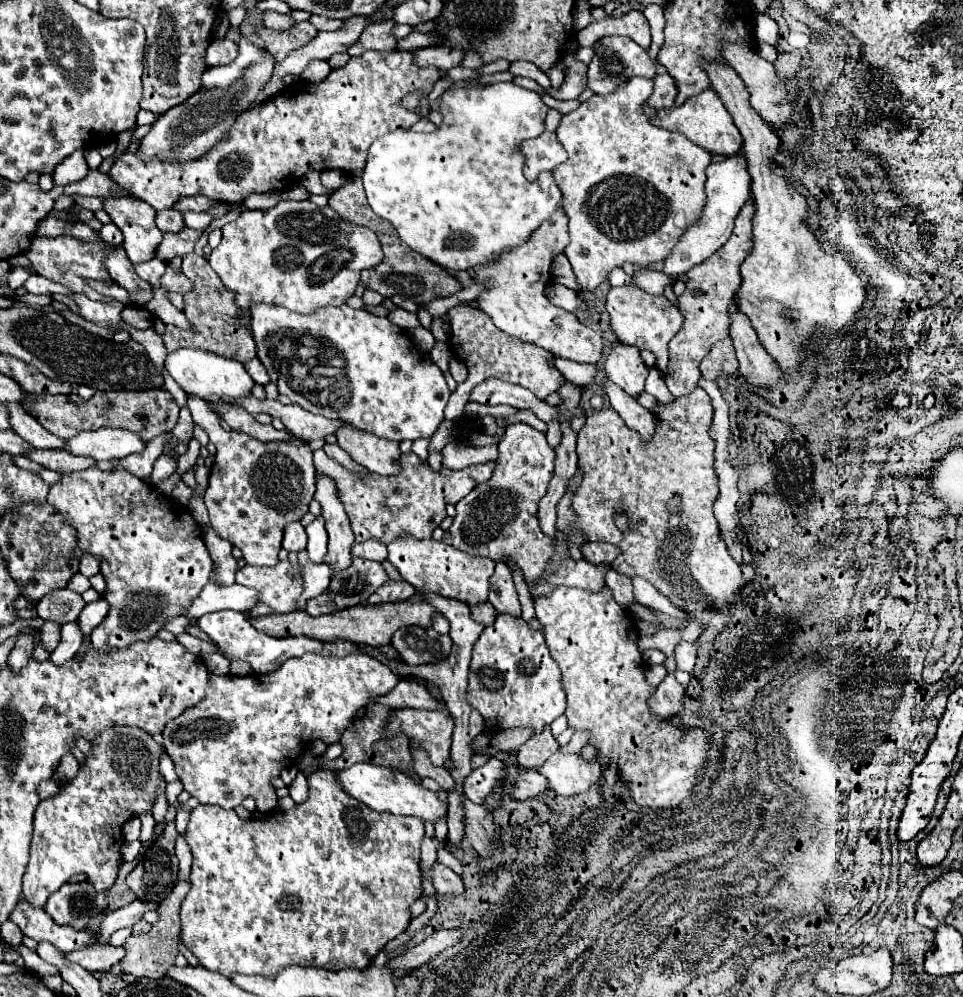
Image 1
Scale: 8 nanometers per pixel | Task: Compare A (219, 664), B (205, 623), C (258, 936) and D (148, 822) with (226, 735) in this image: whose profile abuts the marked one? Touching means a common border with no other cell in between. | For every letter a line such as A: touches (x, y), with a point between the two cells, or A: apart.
A: touches (218, 674)
B: touches (302, 655)
C: touches (218, 805)
D: apart

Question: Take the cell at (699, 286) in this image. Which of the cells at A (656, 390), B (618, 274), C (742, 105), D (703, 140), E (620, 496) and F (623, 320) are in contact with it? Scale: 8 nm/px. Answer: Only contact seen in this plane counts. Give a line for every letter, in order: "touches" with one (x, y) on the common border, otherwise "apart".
A: touches (667, 385)
B: apart
C: touches (750, 251)
D: apart
E: touches (685, 394)
F: touches (674, 335)

